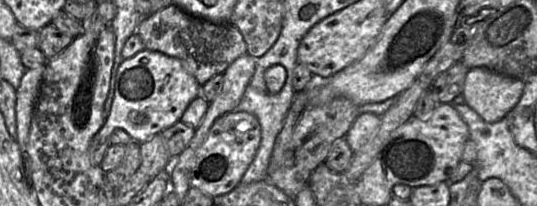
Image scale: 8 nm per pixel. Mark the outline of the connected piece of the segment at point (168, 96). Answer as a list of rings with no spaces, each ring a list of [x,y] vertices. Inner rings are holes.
[[[144,49],[125,59],[117,70],[111,111],[90,141],[89,156],[92,163],[101,164],[115,129],[123,129],[133,141],[144,143],[181,121],[189,104],[200,95],[201,85],[178,58]]]

